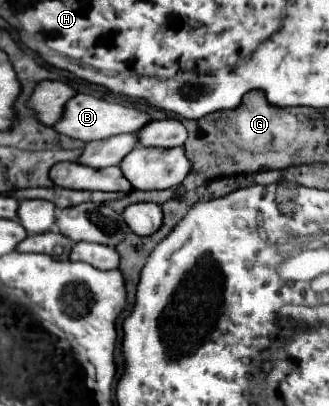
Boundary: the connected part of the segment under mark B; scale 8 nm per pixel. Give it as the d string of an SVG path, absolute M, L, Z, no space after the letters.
M79 93L67 103L67 109L65 109L61 121L55 125L55 131L63 133L71 139L81 139L81 141L89 143L89 141L107 139L107 137L121 135L121 133L137 133L149 121L151 121L151 117L141 109L125 107L121 103L115 103L115 101L107 101L107 99L99 99L99 97L93 97L93 95Z

